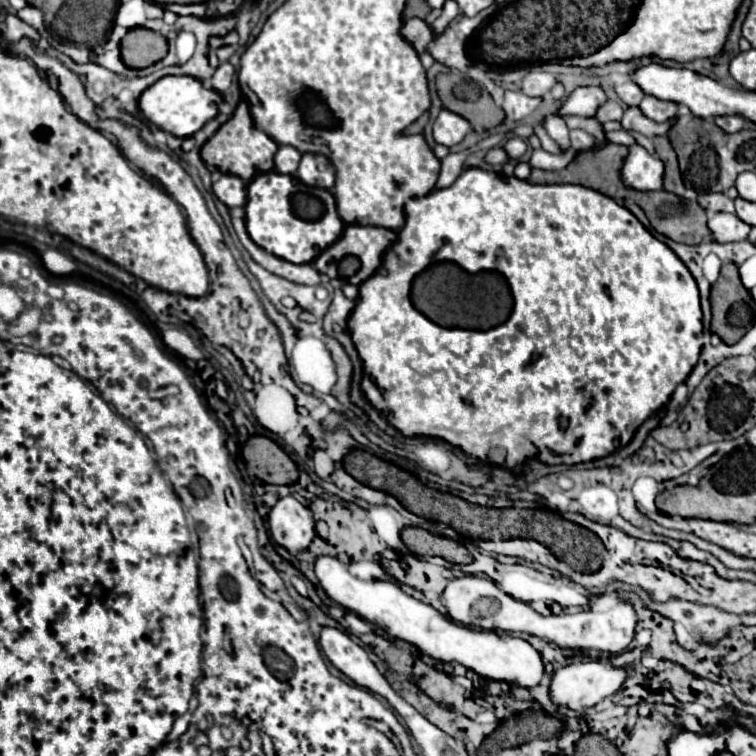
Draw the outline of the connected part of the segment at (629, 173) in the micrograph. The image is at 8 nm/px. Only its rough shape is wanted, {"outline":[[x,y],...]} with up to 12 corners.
{"outline":[[632,144],[622,184],[640,192],[660,190],[664,164]]}

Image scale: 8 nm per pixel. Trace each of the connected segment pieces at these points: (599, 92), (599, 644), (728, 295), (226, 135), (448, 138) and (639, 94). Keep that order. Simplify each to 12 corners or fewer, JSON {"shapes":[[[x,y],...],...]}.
{"shapes":[[[600,86],[576,88],[558,114],[594,116]],[[490,578],[448,582],[448,616],[526,632],[572,650],[620,654],[634,640],[628,602],[540,616]],[[724,264],[710,288],[710,330],[736,344],[746,328],[728,324],[734,302],[750,302],[736,264]],[[242,100],[200,148],[206,164],[250,182],[278,144]],[[442,110],[432,126],[438,144],[462,142],[470,124]],[[636,82],[616,86],[626,106],[638,106],[644,92]]]}

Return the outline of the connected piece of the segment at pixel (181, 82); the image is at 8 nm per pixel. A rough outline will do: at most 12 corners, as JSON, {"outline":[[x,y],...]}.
{"outline":[[164,76],[138,108],[188,138],[218,114],[222,96],[196,78]]}

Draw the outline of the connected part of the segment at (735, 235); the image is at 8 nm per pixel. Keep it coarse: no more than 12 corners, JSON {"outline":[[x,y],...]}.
{"outline":[[710,214],[714,242],[746,240],[750,226],[736,214]]}

